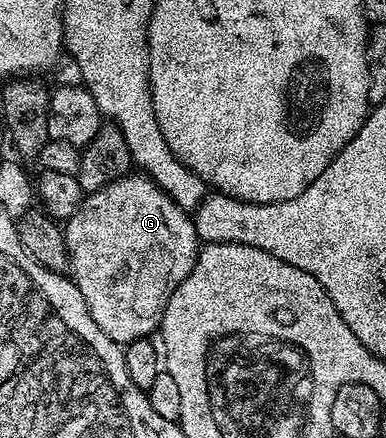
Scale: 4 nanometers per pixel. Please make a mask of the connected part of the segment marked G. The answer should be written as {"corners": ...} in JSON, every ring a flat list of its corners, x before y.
{"corners":[[141,172,126,174,122,178,117,178,112,184,85,195,80,208,76,208,76,212,71,218,65,219,64,235,69,258,68,270,74,283,80,288,80,296,84,296,84,304,88,304,88,312,92,312,92,320,96,320,96,324,100,324,100,332,104,332,104,336,108,336,119,344,135,342,141,338,150,338,153,335,153,330,155,333,161,327,164,308,168,308,168,300,172,296,172,292,176,292,178,285,186,279,188,272,192,272,192,268,198,263,200,243,198,233,194,227,193,217,187,211,178,207,152,179]]}

